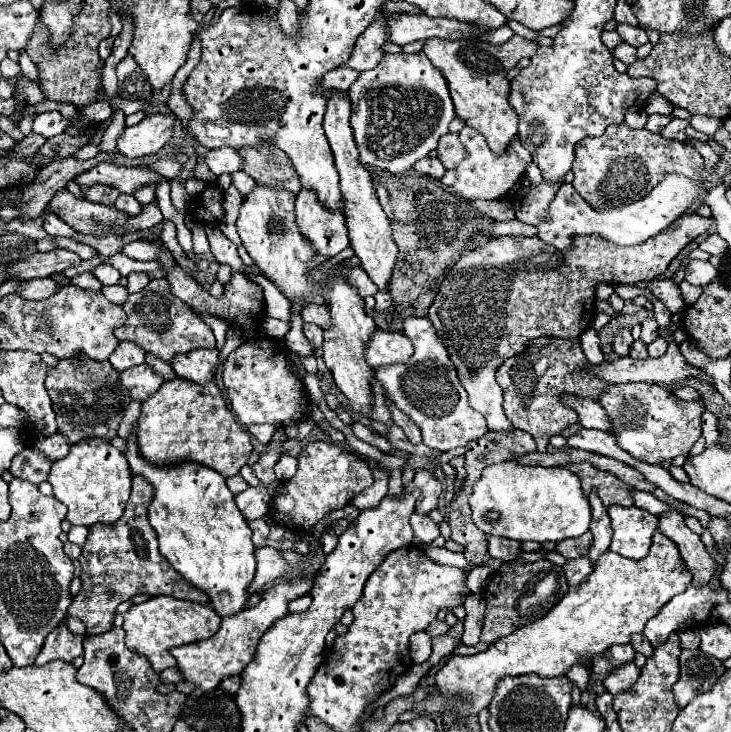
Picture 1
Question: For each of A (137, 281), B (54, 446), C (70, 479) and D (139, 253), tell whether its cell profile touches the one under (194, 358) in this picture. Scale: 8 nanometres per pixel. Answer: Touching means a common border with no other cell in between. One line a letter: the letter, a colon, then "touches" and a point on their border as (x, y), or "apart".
A: apart
B: apart
C: apart
D: apart

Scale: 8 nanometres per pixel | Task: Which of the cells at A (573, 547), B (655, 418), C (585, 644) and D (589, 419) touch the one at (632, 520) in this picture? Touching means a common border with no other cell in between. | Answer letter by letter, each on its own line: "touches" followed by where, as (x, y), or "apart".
A: apart
B: apart
C: touches (631, 557)
D: apart

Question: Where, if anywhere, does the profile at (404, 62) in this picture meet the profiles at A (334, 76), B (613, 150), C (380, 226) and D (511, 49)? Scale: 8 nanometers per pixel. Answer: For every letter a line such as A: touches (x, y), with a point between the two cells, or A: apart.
A: touches (352, 82)
B: apart
C: touches (352, 133)
D: touches (444, 79)

